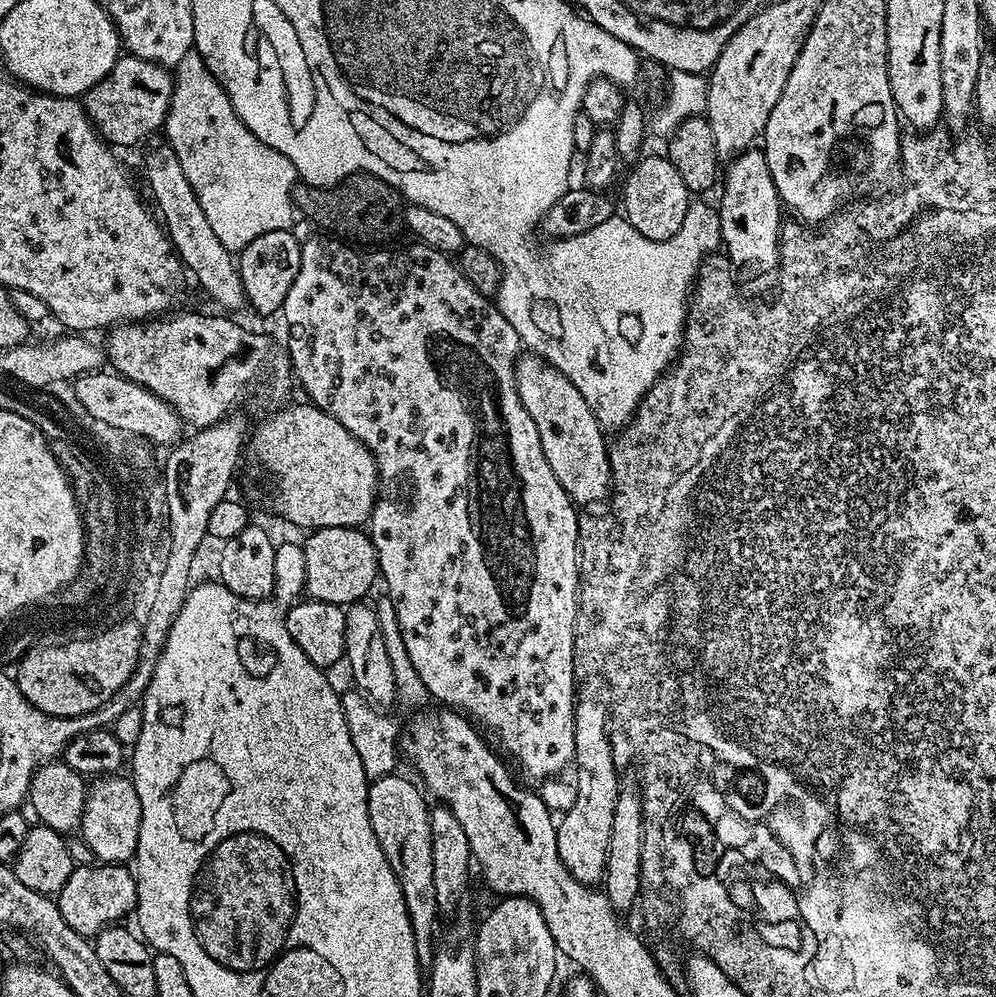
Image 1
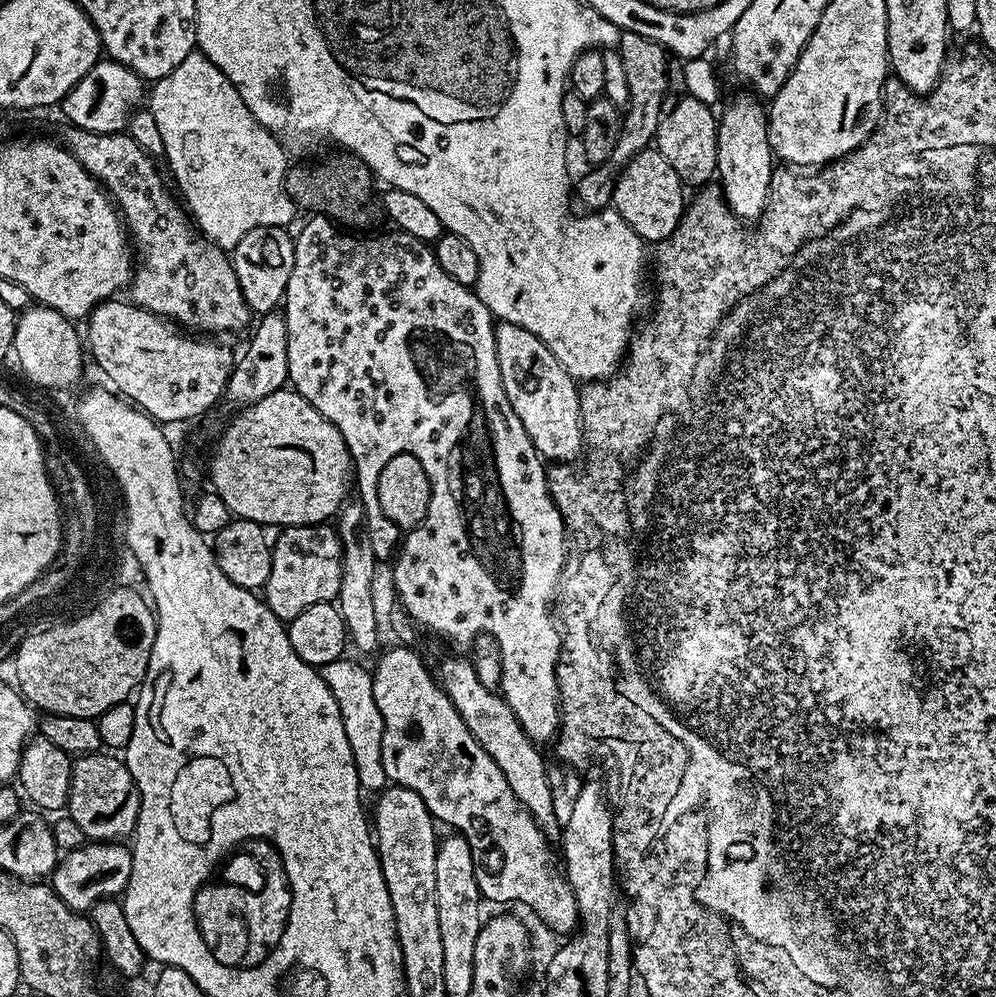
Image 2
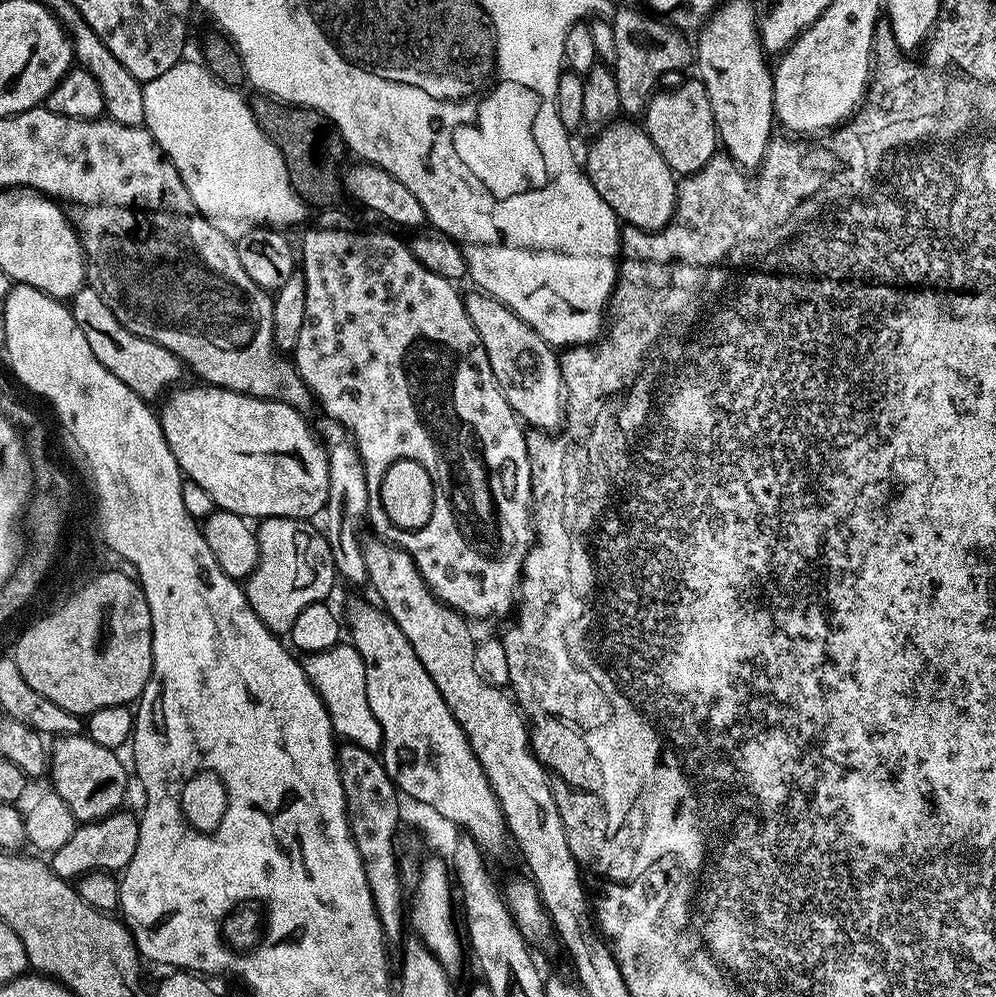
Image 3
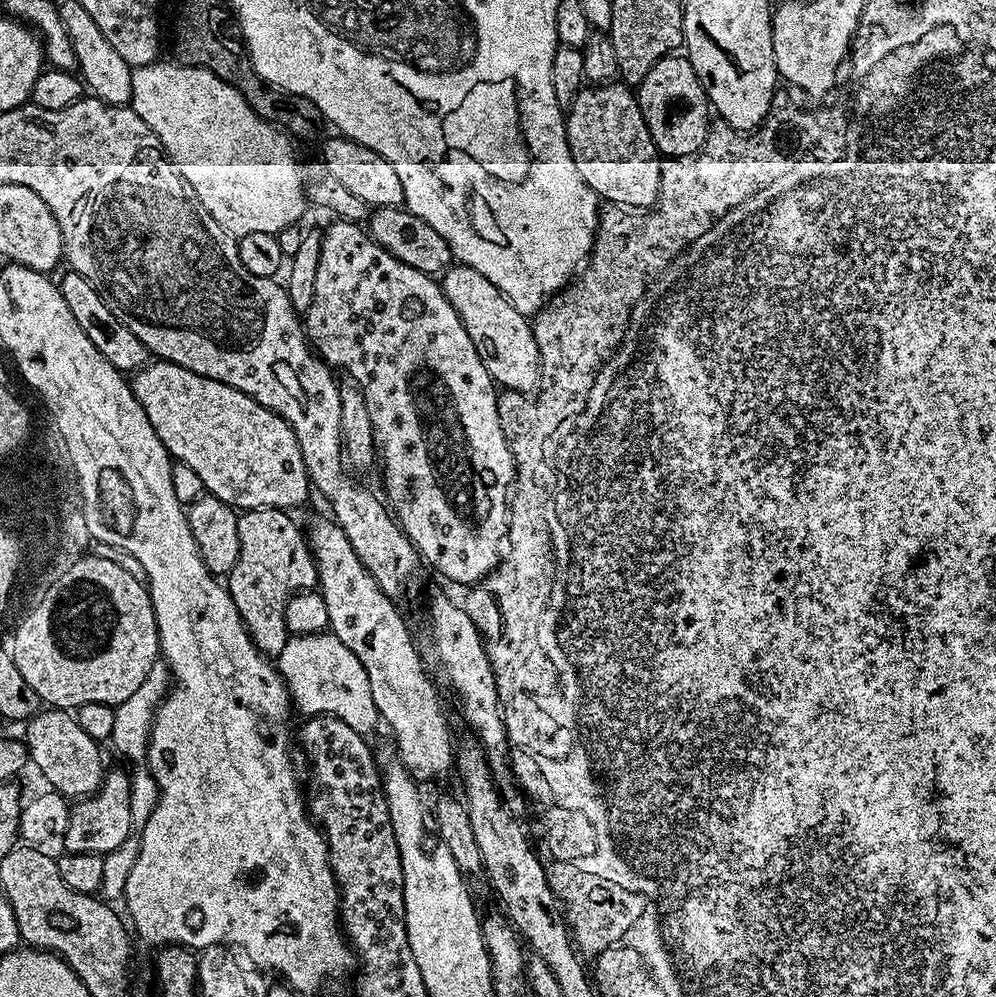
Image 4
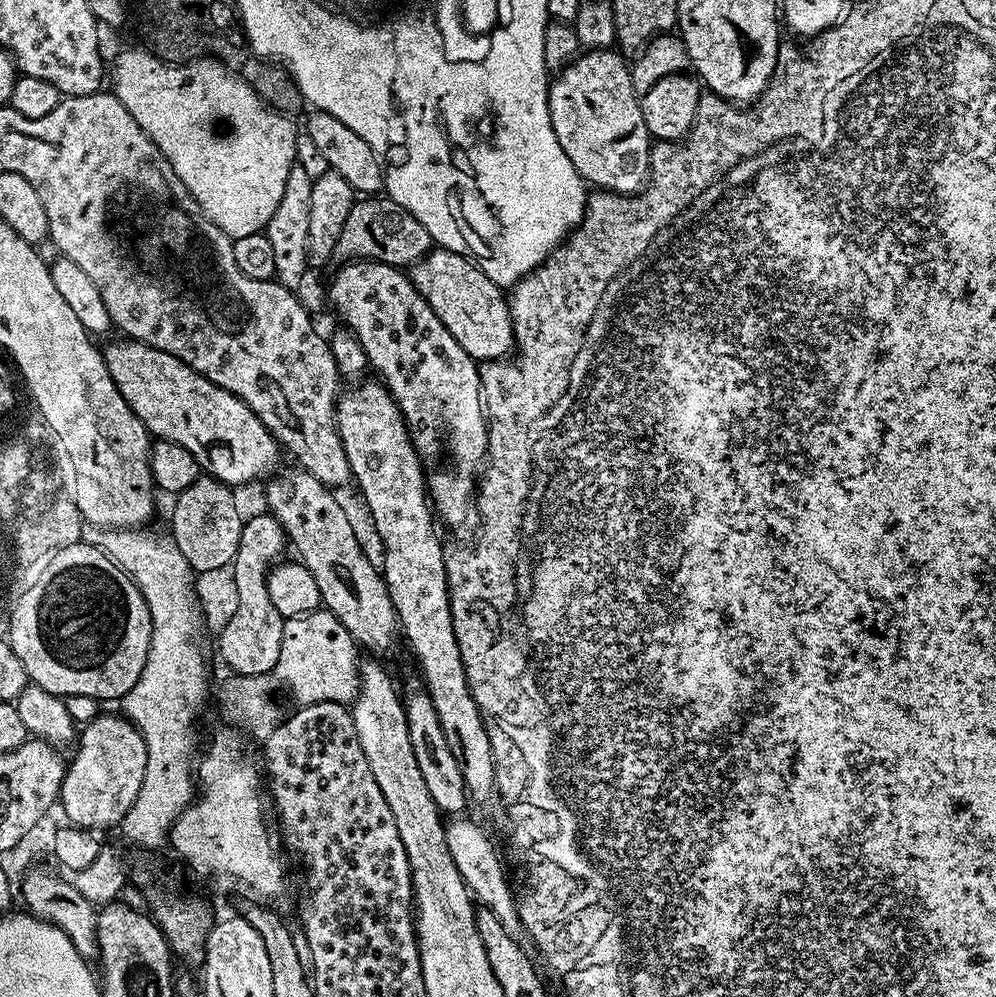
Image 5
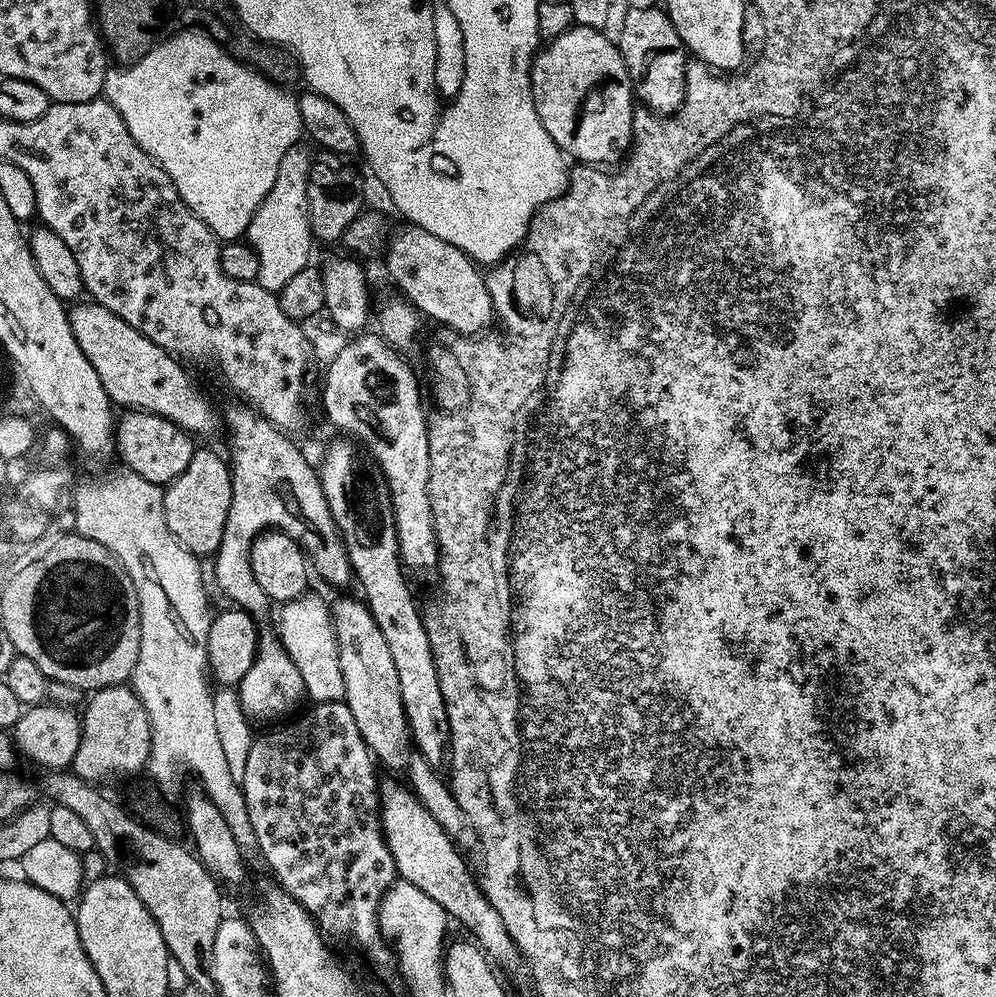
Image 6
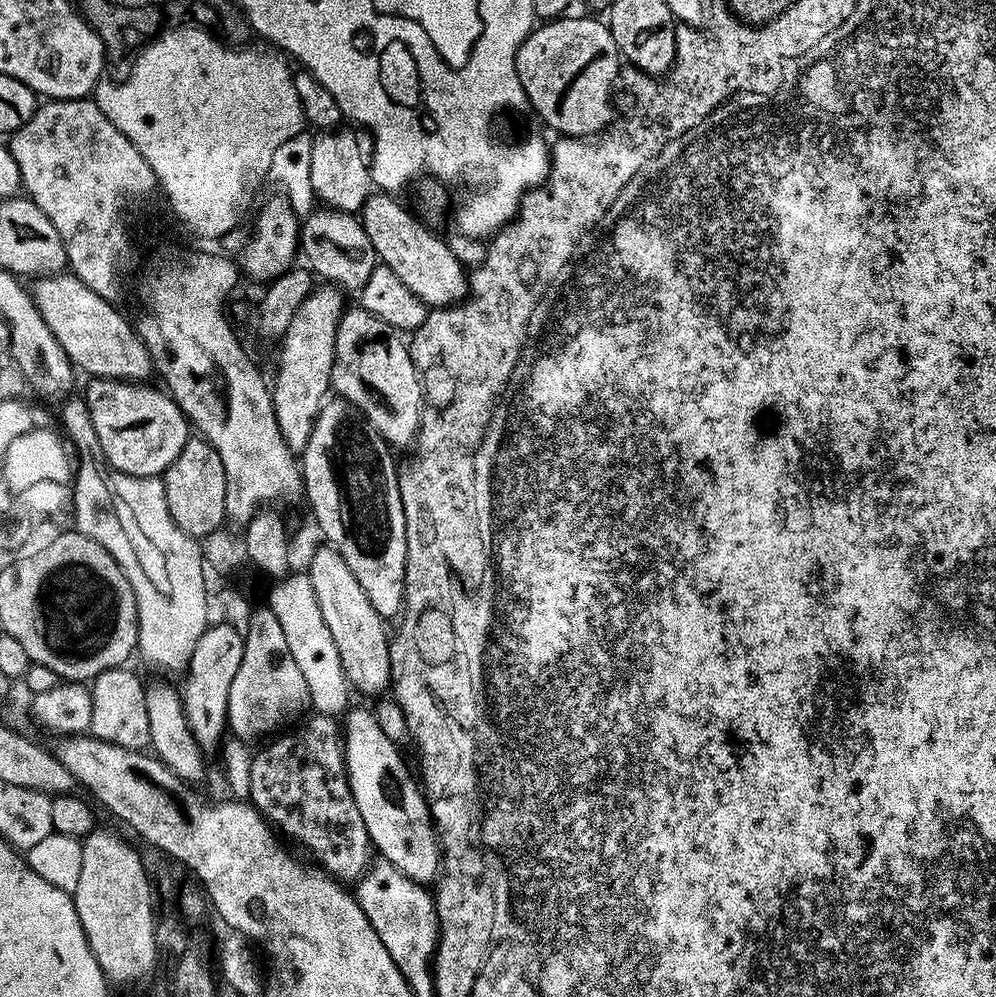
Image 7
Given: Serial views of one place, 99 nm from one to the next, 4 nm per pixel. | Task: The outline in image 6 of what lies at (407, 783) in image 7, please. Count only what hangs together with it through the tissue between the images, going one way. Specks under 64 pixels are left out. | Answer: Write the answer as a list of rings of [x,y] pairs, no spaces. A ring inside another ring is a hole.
[[[388,780],[379,785],[380,793],[380,828],[384,832],[384,840],[388,843],[390,854],[396,863],[399,879],[413,883],[427,897],[432,898],[438,906],[445,909],[447,915],[457,920],[471,939],[482,949],[493,965],[501,964],[504,968],[512,968],[518,964],[516,943],[510,938],[502,916],[494,910],[492,903],[480,891],[479,883],[474,882],[473,875],[464,866],[464,860],[456,853],[451,844],[449,833],[444,827],[420,805],[416,793],[403,783],[395,784]]]

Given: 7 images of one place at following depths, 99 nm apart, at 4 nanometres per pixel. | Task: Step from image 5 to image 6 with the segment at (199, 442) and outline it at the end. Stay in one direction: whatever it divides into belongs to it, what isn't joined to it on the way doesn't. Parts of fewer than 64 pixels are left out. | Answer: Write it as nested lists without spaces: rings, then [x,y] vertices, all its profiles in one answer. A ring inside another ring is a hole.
[[[95,302],[84,303],[77,303],[69,311],[68,321],[74,330],[74,338],[82,350],[82,354],[86,354],[90,366],[94,366],[94,370],[98,370],[98,378],[102,378],[102,386],[113,405],[120,407],[121,404],[121,409],[124,410],[153,412],[174,422],[189,434],[212,432],[215,430],[216,424],[218,428],[218,412],[212,409],[211,402],[200,393],[199,386],[188,377],[188,372],[184,369],[187,367],[177,357],[173,356],[171,352],[162,350],[162,346],[150,342],[150,338],[138,334],[138,330],[134,330],[134,326],[122,322],[122,318],[118,318],[118,314],[106,310],[106,306]]]

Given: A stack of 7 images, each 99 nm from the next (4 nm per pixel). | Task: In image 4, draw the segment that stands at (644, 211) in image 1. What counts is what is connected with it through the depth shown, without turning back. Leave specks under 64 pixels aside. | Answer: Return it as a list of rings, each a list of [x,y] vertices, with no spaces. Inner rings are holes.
[[[623,82],[585,86],[566,108],[564,126],[568,135],[570,154],[574,158],[574,166],[578,166],[578,174],[594,190],[601,201],[619,204],[629,210],[648,210],[655,205],[660,196],[660,165],[662,157],[657,152],[650,138],[650,130],[646,126],[646,118],[642,118],[640,101],[637,93]]]

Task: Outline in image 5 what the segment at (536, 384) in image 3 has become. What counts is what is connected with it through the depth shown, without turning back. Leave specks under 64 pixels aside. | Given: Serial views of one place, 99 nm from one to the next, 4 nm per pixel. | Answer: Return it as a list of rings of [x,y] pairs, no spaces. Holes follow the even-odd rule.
[[[436,246],[413,264],[408,273],[412,285],[422,298],[426,298],[426,302],[430,302],[430,310],[438,314],[442,326],[454,334],[458,346],[462,346],[473,360],[498,360],[513,351],[512,316],[508,312],[505,293],[503,296],[501,285],[486,278],[486,274],[472,261]]]

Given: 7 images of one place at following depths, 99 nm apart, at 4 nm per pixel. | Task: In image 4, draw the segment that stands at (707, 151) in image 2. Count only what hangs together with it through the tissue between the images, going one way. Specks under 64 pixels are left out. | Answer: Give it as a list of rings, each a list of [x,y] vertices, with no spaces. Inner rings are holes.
[[[687,55],[663,56],[654,62],[654,70],[650,70],[650,74],[646,74],[638,86],[638,99],[642,118],[646,118],[650,138],[661,157],[692,156],[700,151],[708,137],[710,105]]]

